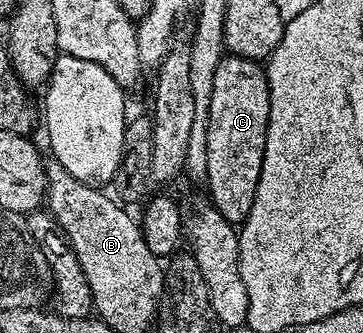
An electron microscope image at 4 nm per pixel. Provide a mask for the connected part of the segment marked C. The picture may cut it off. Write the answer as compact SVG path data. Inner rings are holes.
M222 58L219 68L215 68L215 88L211 91L209 119L205 122L207 172L204 181L209 182L208 201L231 223L244 222L251 212L263 168L270 112L264 65L252 58Z

